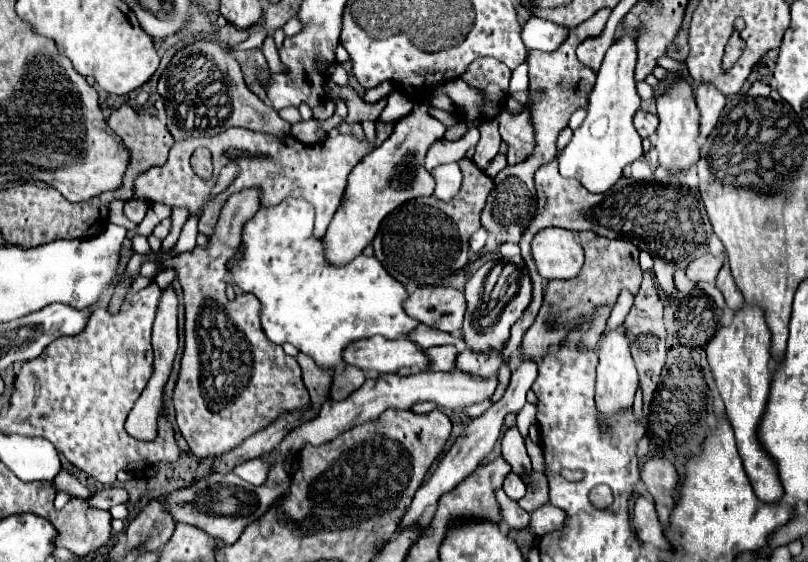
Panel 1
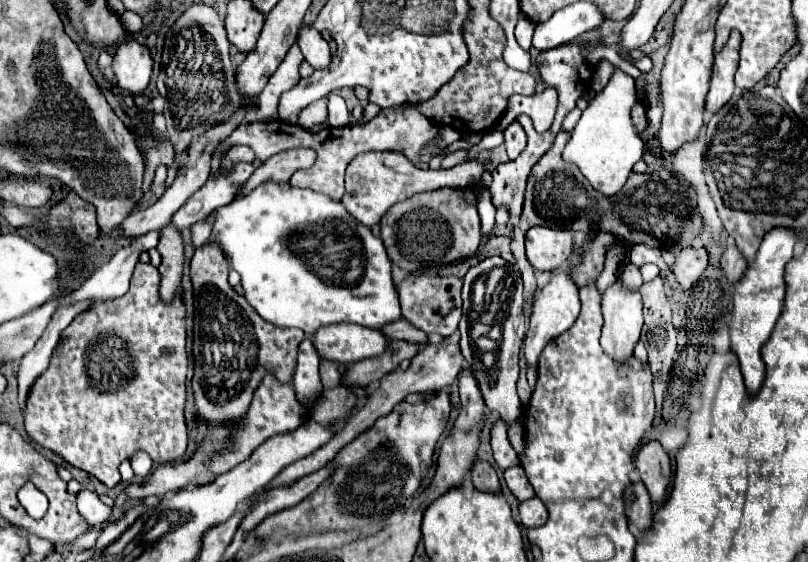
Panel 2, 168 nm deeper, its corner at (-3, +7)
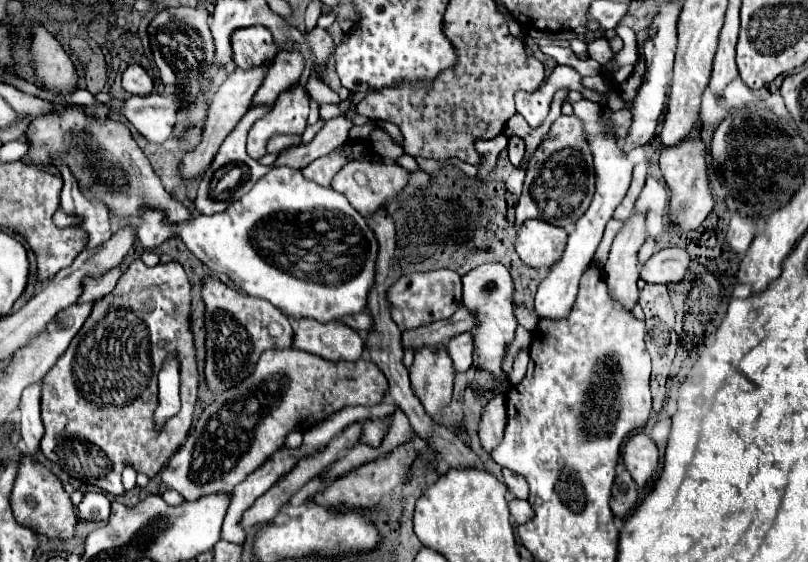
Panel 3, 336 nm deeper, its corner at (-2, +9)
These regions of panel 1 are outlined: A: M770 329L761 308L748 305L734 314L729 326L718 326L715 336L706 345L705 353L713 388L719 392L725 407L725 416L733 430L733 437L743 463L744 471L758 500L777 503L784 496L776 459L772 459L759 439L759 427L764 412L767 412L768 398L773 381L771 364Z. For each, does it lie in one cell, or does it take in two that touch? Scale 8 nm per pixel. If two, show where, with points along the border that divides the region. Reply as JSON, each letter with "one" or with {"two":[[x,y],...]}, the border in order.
{"A":"one"}

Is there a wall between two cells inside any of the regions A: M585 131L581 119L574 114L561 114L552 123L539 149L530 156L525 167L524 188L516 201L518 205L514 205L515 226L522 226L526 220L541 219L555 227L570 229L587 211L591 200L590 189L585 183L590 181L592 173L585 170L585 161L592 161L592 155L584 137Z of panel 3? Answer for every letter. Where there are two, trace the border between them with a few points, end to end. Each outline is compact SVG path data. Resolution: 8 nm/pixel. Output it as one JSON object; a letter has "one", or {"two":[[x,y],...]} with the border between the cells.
{"A":"one"}

